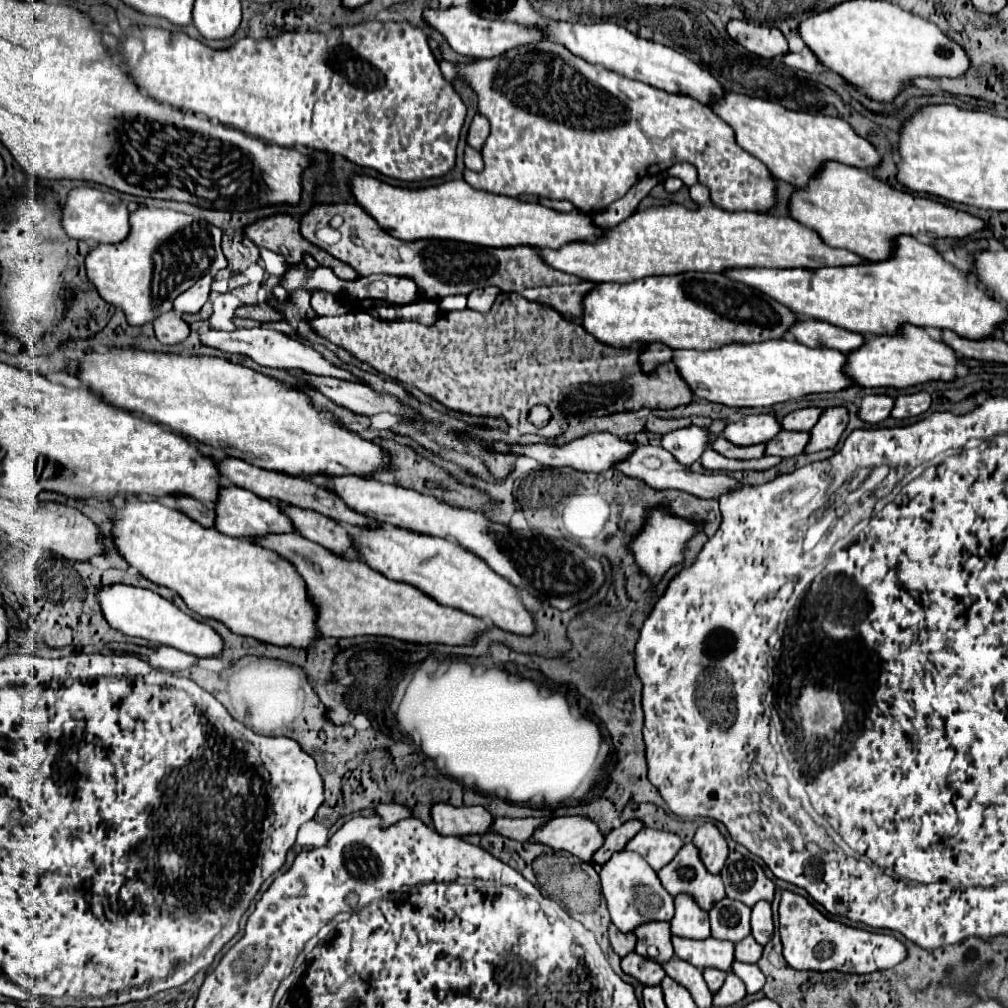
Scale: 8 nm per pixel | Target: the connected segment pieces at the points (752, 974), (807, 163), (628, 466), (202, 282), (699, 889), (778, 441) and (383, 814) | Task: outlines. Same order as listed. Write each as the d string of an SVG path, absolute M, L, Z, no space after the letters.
M735 961L733 963L733 973L745 981L749 993L757 993L765 985L765 975L757 965L745 965L745 963Z
M737 93L725 95L725 99L711 109L733 127L737 143L747 153L765 161L777 179L795 187L807 187L825 161L839 161L857 169L875 169L881 163L877 149L867 139L855 135L851 125L839 117L787 111L779 103Z
M637 445L633 449L633 453L615 463L613 469L621 471L627 477L645 481L649 487L653 487L655 491L665 491L665 489L677 489L677 491L685 491L697 497L715 497L719 493L725 493L729 489L735 487L735 481L727 475L719 475L719 473L693 473L687 467L681 467L677 461L673 461L673 455L669 455L669 451L665 451L663 447L651 447L651 445Z
M205 275L193 287L189 287L185 293L181 293L175 299L175 311L181 311L181 313L197 313L207 303L207 299L209 299L211 281L213 281L213 277L211 275Z
M683 845L683 849L677 853L677 859L669 863L669 867L663 867L659 873L661 885L673 895L691 895L695 903L709 911L717 901L725 897L725 887L721 883L719 875L713 875L705 869L697 855L697 847Z
M779 431L769 443L765 443L765 455L777 455L777 457L801 455L807 441L809 441L809 433Z
M389 803L389 805L377 805L375 807L375 813L381 817L381 827L391 827L391 825L395 825L397 821L401 821L401 819L407 819L409 817L409 809L407 807L401 807L401 805L397 805L397 803Z

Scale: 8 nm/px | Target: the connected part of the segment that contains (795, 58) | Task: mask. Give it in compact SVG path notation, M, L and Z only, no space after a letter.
M805 47L801 53L785 53L781 57L781 61L793 69L801 69L801 71L807 71L807 73L813 73L815 65L819 63L817 57Z

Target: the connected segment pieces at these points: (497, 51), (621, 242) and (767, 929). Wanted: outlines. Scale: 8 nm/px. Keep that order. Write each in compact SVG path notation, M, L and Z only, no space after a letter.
M451 7L451 9L445 9L445 11L425 9L423 15L425 15L425 21L433 29L437 29L457 53L469 55L469 57L475 57L475 59L491 59L491 57L507 53L509 49L529 45L529 43L539 43L539 41L545 39L545 35L537 27L525 27L525 25L519 25L519 23L483 19L483 17L479 17L477 13L473 13L465 7Z
M707 191L705 197L701 195L701 207L695 211L683 205L649 207L625 219L625 223L619 223L613 231L605 231L597 243L569 243L569 247L561 247L561 251L537 253L551 267L593 283L631 283L643 277L679 275L687 271L725 273L727 269L745 267L821 269L871 263L853 251L829 247L817 231L791 217L753 211L729 213L717 207Z
M761 901L753 907L751 913L751 935L759 945L767 945L773 937L773 919L771 919L771 905Z

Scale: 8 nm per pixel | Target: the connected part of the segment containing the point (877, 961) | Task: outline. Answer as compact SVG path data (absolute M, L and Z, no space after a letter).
M783 891L779 903L779 933L783 943L785 961L799 971L845 971L845 973L873 973L891 969L905 959L905 945L897 941L893 935L871 933L855 927L847 927L843 923L831 921L821 915L805 897Z

